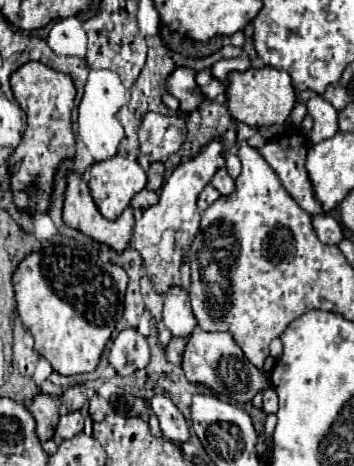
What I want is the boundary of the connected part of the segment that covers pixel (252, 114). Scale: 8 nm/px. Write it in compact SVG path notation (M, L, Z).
M263 66L263 68L249 68L245 72L229 72L227 76L227 96L229 96L229 112L237 122L243 122L251 128L263 128L273 124L283 124L293 106L295 106L295 88L291 78L285 70Z

